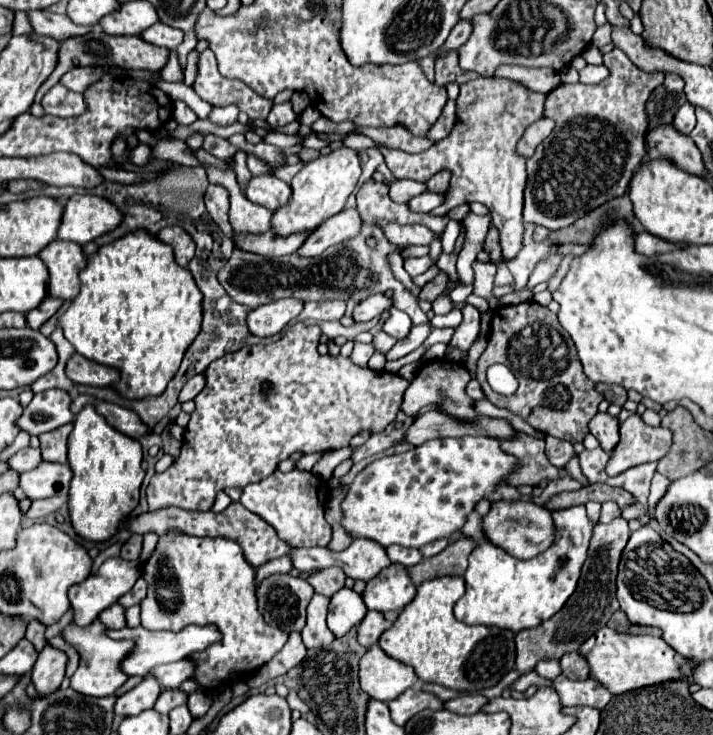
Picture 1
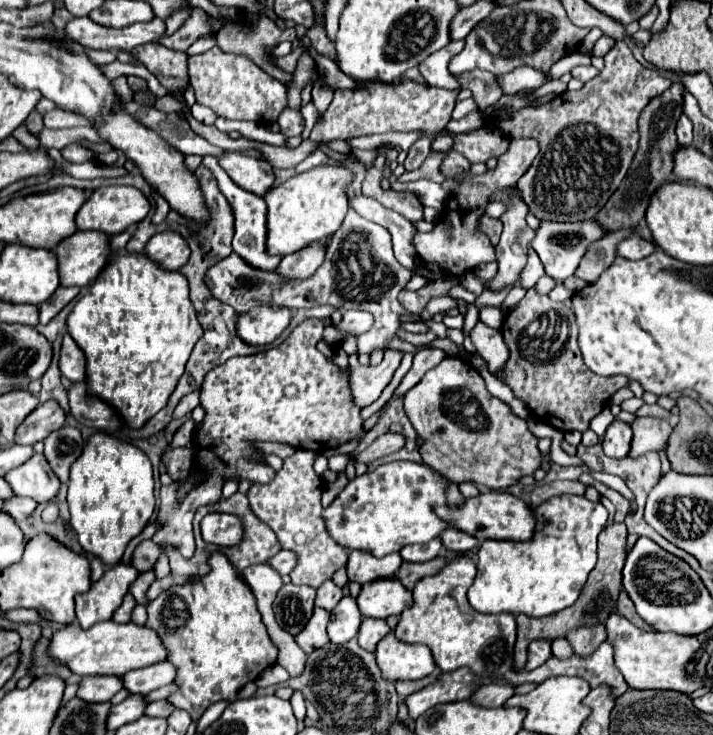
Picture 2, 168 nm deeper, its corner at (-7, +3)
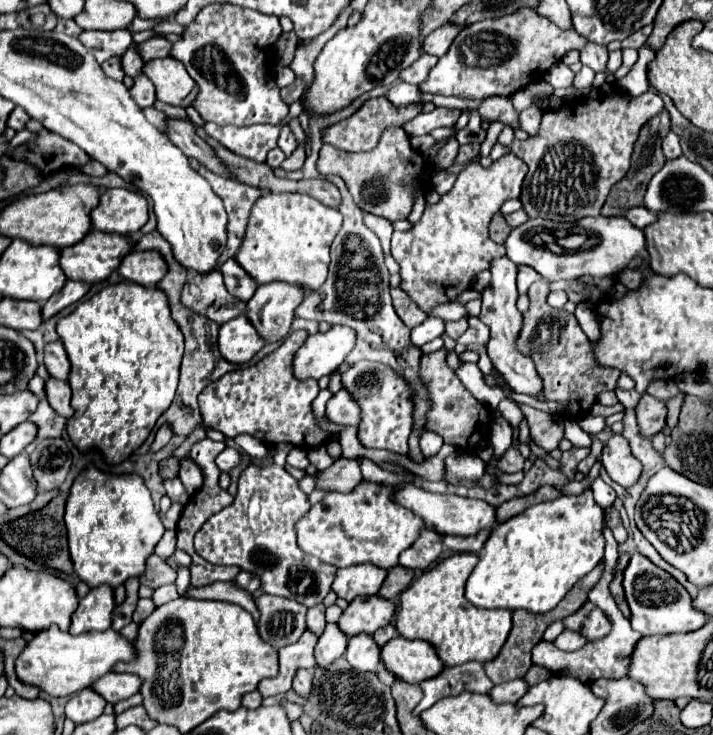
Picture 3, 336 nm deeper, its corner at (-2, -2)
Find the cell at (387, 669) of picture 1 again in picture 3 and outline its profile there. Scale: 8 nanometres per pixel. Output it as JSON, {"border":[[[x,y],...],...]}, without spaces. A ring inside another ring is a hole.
{"border":[[[401,636],[391,638],[381,648],[381,662],[391,674],[407,684],[419,684],[445,668],[435,648],[427,646],[423,640],[403,640]]]}

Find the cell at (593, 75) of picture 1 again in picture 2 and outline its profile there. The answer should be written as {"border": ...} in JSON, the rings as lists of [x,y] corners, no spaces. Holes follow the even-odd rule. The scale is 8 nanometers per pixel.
{"border":[[[590,65],[590,67],[574,67],[570,73],[572,73],[574,79],[582,79],[584,83],[590,81],[590,79],[594,79],[594,77],[598,75],[598,71],[596,71],[592,65]]]}

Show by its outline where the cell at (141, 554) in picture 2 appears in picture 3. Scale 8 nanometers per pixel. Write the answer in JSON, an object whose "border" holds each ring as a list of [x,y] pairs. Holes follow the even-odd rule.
{"border":[[[151,554],[147,558],[147,564],[145,564],[145,572],[141,574],[141,584],[143,586],[149,586],[149,588],[159,588],[163,584],[169,584],[169,582],[175,582],[175,572],[157,556],[157,554]]]}

